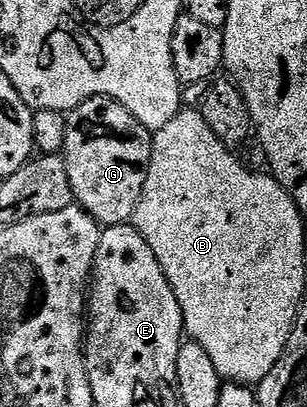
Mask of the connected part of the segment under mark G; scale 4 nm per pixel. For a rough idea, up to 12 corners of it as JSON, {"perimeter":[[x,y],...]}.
{"perimeter":[[110,97],[68,114],[76,204],[132,222],[153,133]]}

